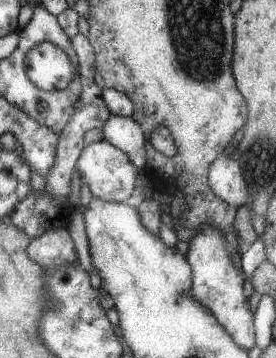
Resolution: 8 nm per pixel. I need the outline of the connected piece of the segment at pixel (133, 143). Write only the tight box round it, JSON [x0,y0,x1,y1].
[100,113,146,171]

